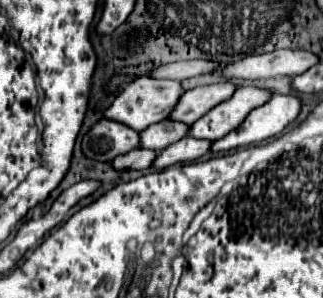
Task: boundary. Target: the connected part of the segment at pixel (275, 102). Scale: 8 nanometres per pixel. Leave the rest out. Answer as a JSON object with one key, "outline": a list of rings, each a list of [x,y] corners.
{"outline":[[[275,95],[261,109],[253,109],[251,115],[243,121],[243,125],[231,131],[227,137],[213,141],[211,151],[231,151],[237,147],[245,147],[251,143],[265,141],[269,137],[279,135],[289,123],[297,119],[301,113],[301,101],[295,95]]]}

